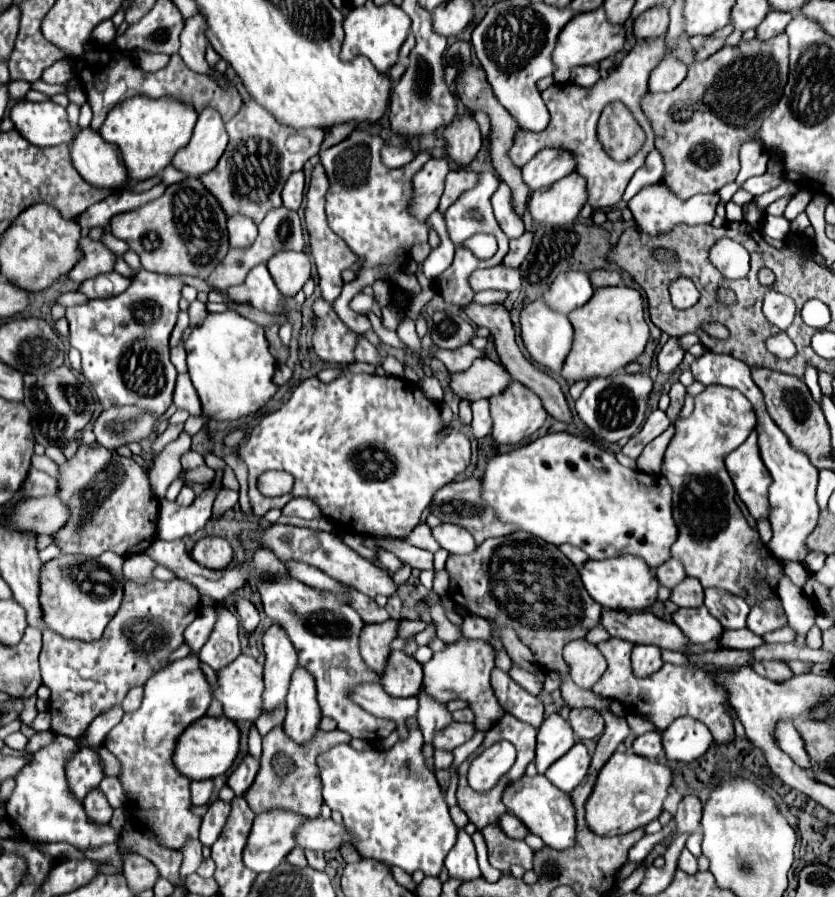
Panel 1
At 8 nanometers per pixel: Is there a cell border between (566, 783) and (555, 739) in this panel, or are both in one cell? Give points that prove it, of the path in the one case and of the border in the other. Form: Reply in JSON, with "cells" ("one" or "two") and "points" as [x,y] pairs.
{"cells":"two","points":[[545,775],[549,766],[569,752],[577,740]]}

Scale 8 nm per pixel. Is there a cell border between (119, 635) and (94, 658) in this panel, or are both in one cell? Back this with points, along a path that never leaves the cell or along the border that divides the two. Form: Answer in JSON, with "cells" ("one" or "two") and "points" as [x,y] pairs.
{"cells":"one","points":[[116,639],[102,644]]}

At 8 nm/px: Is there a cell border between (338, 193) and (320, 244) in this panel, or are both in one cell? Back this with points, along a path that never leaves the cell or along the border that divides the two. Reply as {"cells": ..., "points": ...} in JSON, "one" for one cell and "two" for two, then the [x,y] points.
{"cells":"two","points":[[320,163],[325,169],[329,183],[328,192],[325,196],[325,214],[329,228],[337,236],[340,236],[354,252],[354,255],[358,257]]}

